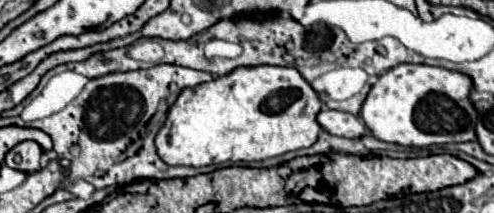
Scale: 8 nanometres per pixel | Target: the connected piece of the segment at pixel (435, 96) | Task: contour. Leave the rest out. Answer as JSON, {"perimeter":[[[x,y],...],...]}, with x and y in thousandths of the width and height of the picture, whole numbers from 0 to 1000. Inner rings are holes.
{"perimeter":[[[812,296],[767,352],[731,493],[731,559],[751,634],[816,690],[864,690],[901,671],[966,662],[966,521],[949,474],[953,371],[897,315]]]}

